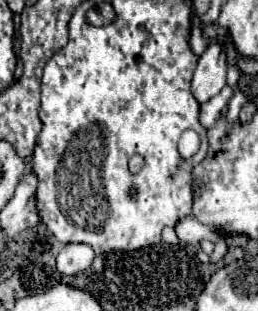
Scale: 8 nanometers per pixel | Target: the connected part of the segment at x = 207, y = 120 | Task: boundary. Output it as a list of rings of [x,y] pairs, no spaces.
[[[225,85],[219,95],[215,95],[211,101],[207,101],[207,103],[201,105],[199,119],[201,119],[201,125],[205,129],[211,129],[215,125],[215,121],[221,117],[221,113],[225,111],[225,107],[227,107],[227,103],[229,103],[231,97],[233,97],[233,89],[229,85]]]

